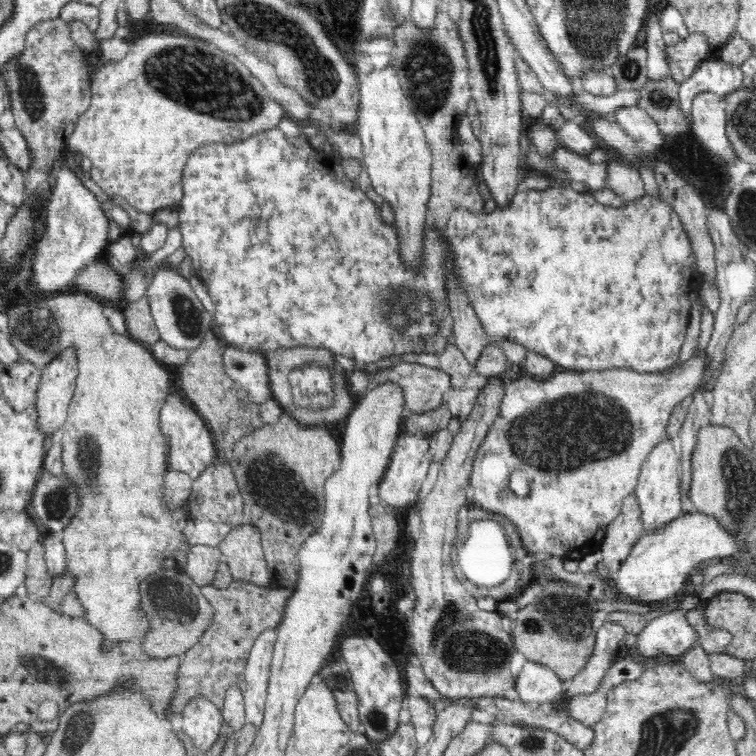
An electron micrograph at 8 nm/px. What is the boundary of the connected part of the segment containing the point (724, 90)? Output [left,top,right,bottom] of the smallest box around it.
[679,60,741,114]

